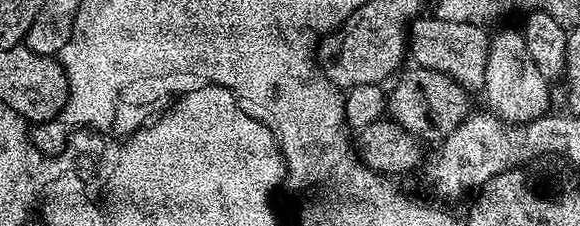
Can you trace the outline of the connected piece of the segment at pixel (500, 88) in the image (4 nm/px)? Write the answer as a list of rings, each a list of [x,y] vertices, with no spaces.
[[[517,28],[502,29],[490,37],[488,63],[484,71],[481,92],[486,93],[489,112],[509,123],[525,123],[548,113],[550,105],[551,82],[540,75],[532,54],[524,44]]]

